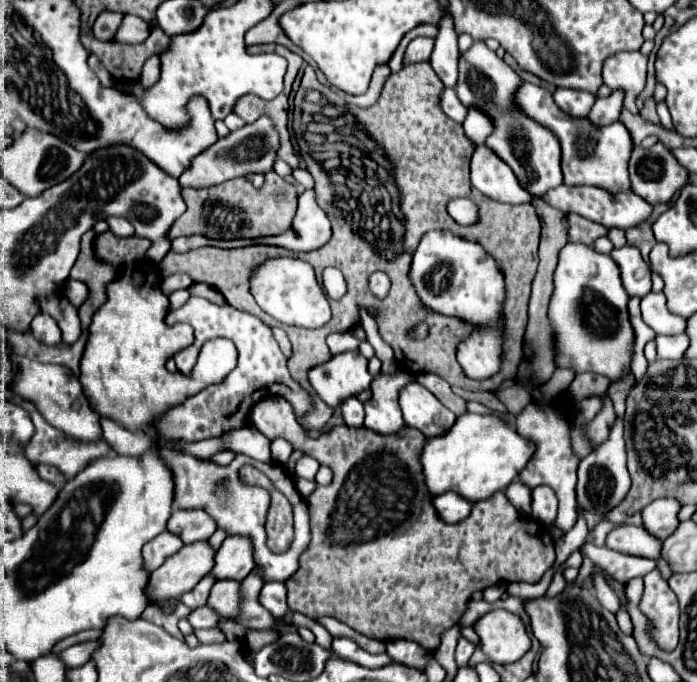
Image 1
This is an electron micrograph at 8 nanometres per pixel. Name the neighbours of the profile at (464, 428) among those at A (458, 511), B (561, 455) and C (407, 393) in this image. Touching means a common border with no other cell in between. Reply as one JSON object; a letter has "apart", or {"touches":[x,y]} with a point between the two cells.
{"A":{"touches":[455,493]},"B":{"touches":[525,439]},"C":{"touches":[444,431]}}

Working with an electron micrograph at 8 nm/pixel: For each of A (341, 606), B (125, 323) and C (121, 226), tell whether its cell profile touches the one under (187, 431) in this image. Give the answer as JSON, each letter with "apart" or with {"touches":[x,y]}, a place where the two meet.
{"A":{"touches":[273,396]},"B":{"touches":[206,385]},"C":"apart"}

